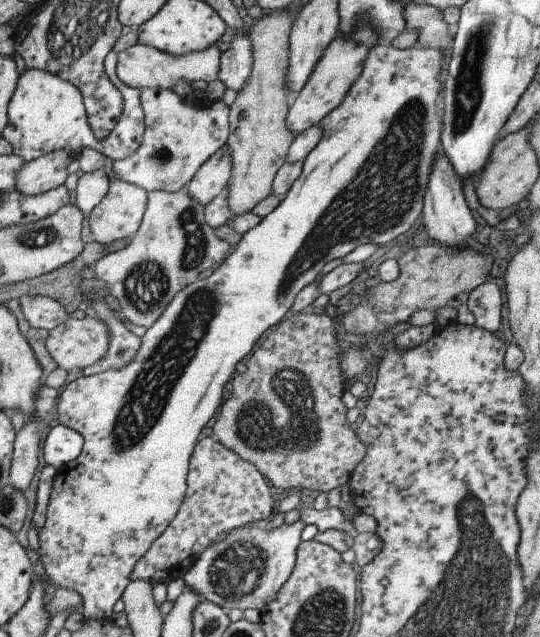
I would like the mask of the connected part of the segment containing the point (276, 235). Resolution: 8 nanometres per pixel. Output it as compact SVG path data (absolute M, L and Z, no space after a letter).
M415 42L410 48L398 50L389 44L377 43L372 46L360 64L360 73L356 80L350 84L348 92L344 92L344 98L327 116L324 116L318 126L320 126L320 140L316 146L308 152L305 160L302 161L300 177L292 184L289 192L284 199L279 202L278 206L272 210L271 214L261 218L260 222L242 234L242 238L235 245L234 251L226 256L217 268L202 280L196 280L188 284L186 288L180 290L170 304L164 308L164 311L152 326L148 327L144 336L140 338L140 346L136 354L132 356L130 362L126 362L118 370L106 370L93 376L80 376L74 382L66 384L66 388L56 399L54 404L54 418L60 425L66 426L71 430L76 430L82 436L82 451L74 460L60 467L54 476L52 482L52 492L46 510L46 520L42 524L38 533L38 556L42 562L42 568L46 576L56 588L68 588L74 590L80 596L82 605L82 614L84 619L95 619L98 621L108 620L112 614L114 603L120 598L124 588L129 584L128 574L132 572L132 566L140 556L150 548L150 544L170 524L174 518L176 510L180 507L182 496L186 489L185 481L189 459L193 449L197 444L198 434L205 424L214 414L219 411L222 404L222 389L224 385L236 373L236 364L244 356L250 354L252 346L262 336L265 330L270 326L277 326L284 316L289 315L290 306L296 297L296 294L319 278L322 267L331 260L347 256L354 248L362 244L376 244L380 246L394 240L400 234L404 234L411 228L418 215L422 212L422 202L426 184L428 184L428 174L432 172L432 160L441 148L441 114L440 114L440 95L445 71L442 66L447 64L447 58L444 58L442 50L436 48L421 48L418 42Z

